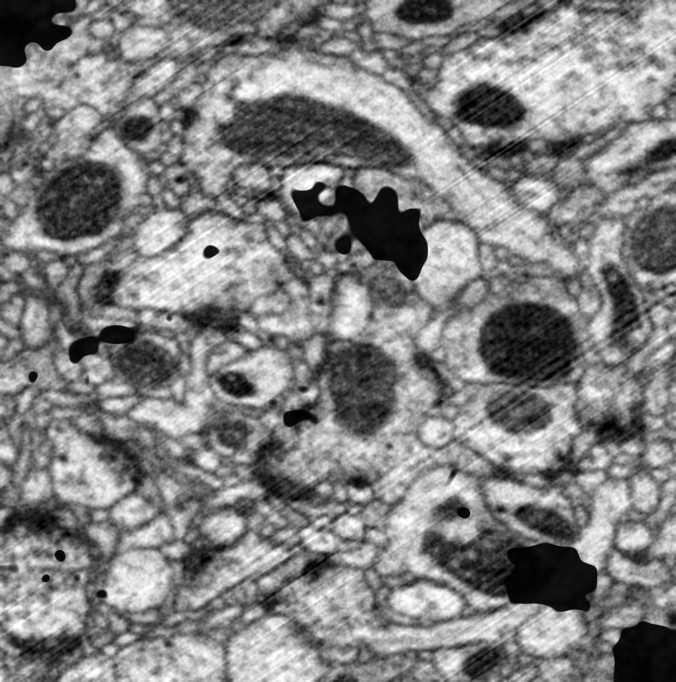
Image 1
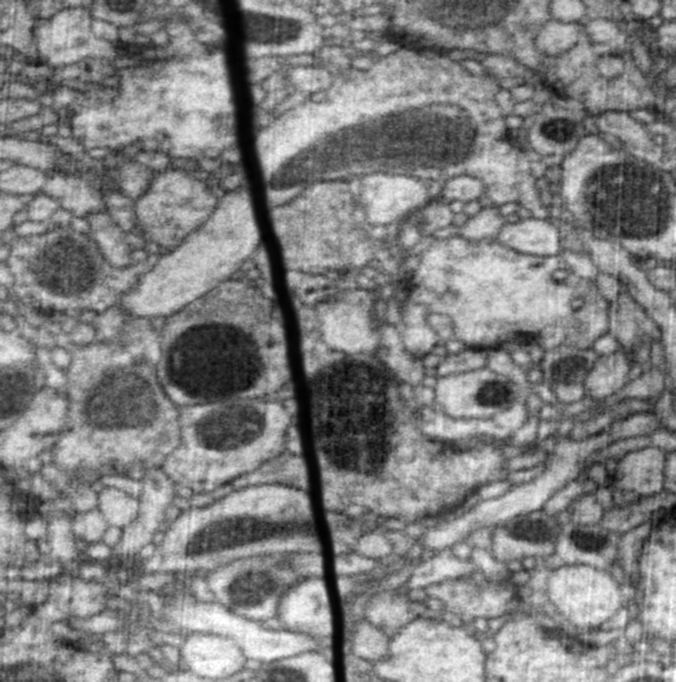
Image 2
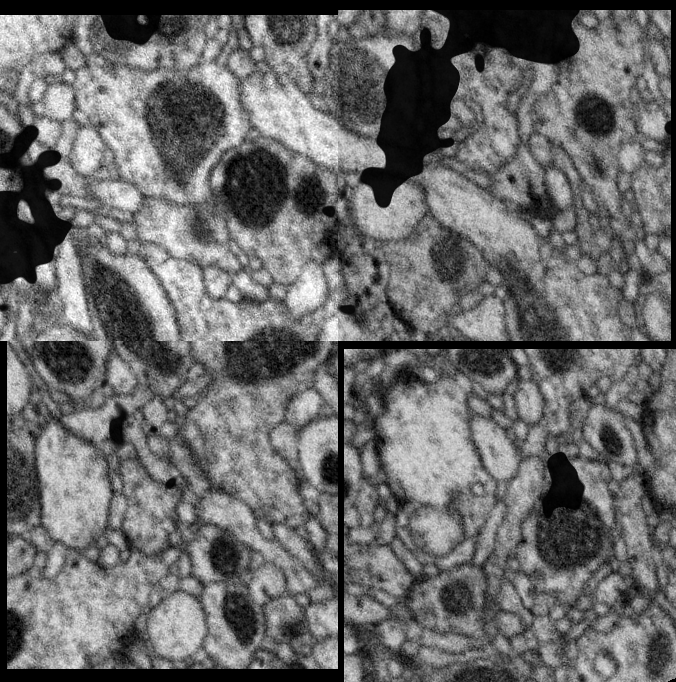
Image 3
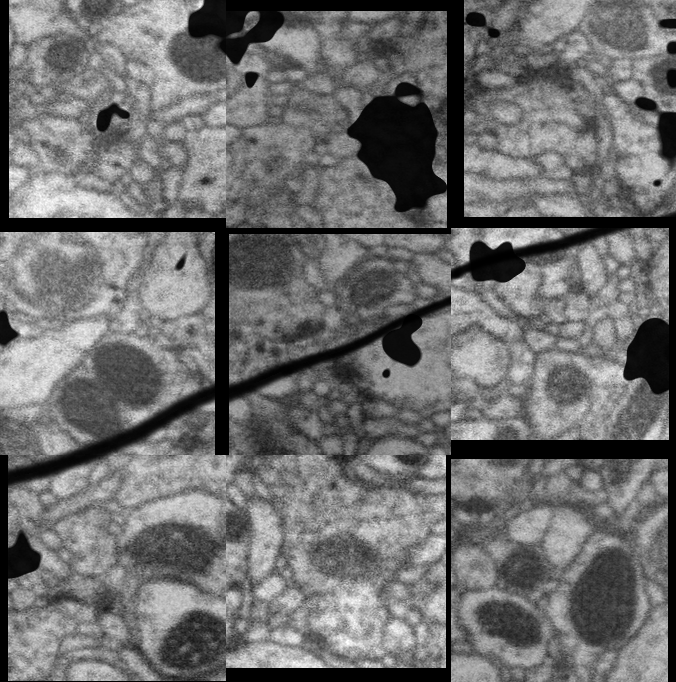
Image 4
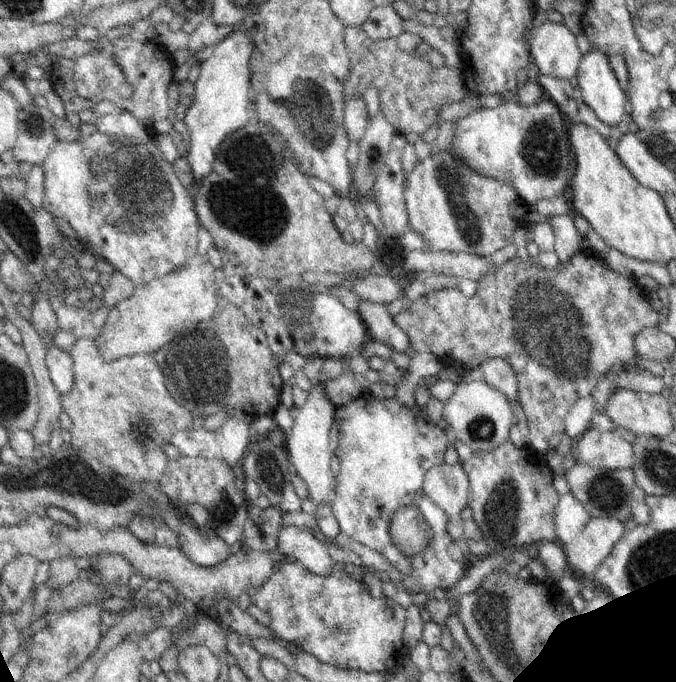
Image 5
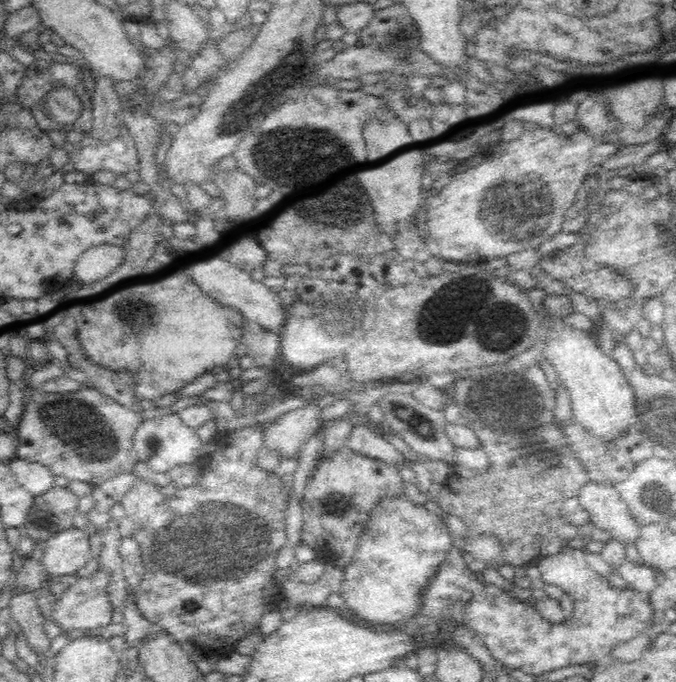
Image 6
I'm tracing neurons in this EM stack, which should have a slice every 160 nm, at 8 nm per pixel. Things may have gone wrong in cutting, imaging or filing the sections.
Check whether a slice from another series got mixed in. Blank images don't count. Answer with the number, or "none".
none

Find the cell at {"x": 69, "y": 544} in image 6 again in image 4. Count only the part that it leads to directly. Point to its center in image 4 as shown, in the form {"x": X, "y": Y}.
{"x": 470, "y": 564}

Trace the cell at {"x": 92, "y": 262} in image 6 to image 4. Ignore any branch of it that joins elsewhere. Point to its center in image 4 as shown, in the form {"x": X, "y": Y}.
{"x": 444, "y": 277}

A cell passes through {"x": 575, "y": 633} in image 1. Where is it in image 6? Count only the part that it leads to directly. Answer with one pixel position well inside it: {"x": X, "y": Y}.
{"x": 457, "y": 672}

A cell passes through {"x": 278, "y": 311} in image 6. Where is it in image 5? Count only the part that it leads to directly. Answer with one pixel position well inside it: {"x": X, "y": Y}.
{"x": 312, "y": 445}

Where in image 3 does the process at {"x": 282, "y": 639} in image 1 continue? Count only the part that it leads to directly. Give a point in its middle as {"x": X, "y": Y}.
{"x": 74, "y": 486}

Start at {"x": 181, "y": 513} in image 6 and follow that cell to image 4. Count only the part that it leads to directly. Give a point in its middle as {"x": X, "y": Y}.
{"x": 345, "y": 547}

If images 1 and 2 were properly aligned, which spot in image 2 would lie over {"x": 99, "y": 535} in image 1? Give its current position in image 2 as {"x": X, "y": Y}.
{"x": 619, "y": 533}

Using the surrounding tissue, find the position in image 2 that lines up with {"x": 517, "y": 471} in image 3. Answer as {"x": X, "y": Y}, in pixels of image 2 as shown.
{"x": 550, "y": 231}

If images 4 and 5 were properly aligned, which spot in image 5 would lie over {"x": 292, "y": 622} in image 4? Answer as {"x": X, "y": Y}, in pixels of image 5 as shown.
{"x": 578, "y": 252}

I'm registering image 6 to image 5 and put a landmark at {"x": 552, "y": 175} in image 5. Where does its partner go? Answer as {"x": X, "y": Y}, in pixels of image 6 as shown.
{"x": 357, "y": 604}

